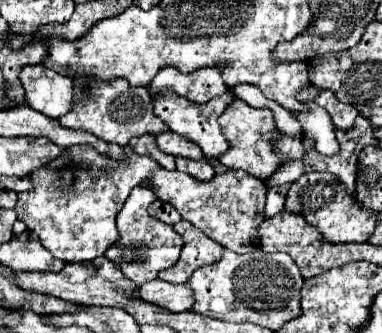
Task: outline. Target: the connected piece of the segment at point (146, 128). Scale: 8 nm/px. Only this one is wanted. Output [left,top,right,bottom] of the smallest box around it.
[59,77,169,147]

